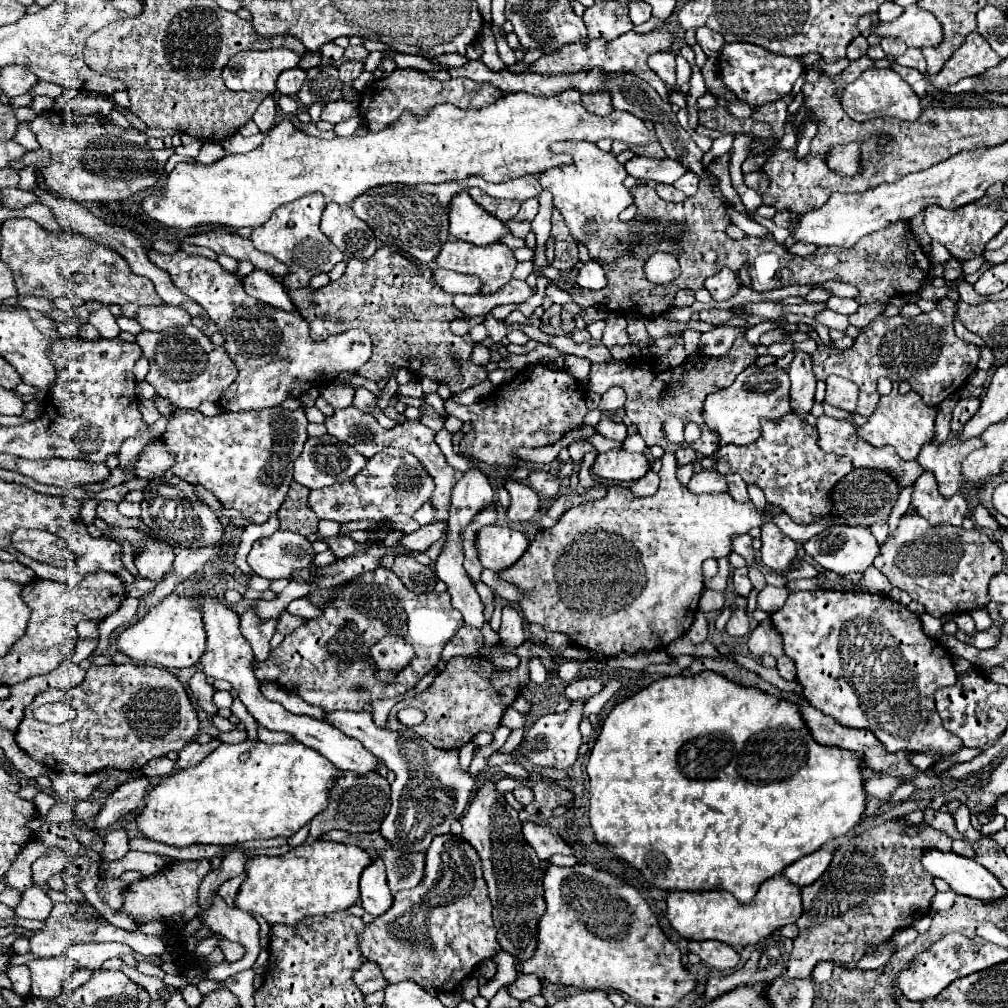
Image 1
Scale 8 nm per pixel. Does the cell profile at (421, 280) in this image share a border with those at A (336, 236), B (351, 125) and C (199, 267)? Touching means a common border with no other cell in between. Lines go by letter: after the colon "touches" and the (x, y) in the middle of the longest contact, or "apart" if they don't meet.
A: touches (364, 259)
B: apart
C: touches (335, 334)

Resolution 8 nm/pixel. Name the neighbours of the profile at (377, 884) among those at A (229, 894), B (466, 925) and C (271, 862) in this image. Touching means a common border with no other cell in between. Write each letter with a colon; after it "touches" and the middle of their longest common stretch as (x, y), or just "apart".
A: apart
B: touches (388, 909)
C: touches (360, 877)

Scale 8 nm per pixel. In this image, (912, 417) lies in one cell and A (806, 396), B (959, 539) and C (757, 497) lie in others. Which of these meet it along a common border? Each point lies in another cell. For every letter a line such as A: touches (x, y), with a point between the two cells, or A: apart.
A: apart
B: apart
C: apart

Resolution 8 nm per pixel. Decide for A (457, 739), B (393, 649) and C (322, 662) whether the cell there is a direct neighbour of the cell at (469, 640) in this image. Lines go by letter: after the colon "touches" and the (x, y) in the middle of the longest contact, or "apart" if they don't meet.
A: touches (463, 657)
B: apart
C: touches (449, 640)

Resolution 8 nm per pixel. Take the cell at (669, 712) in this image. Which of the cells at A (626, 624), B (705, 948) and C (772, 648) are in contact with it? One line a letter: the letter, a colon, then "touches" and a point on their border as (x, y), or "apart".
A: apart
B: touches (711, 939)
C: apart

